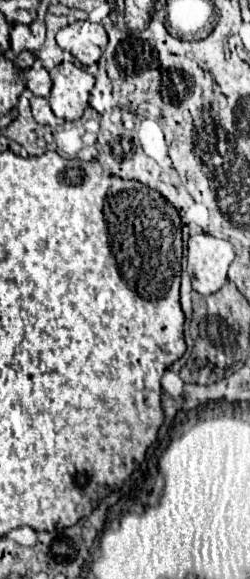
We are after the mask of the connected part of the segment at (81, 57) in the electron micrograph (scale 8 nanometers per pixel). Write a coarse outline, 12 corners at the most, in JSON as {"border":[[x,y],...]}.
{"border":[[74,21],[58,31],[64,51],[88,67],[108,35],[100,23]]}

